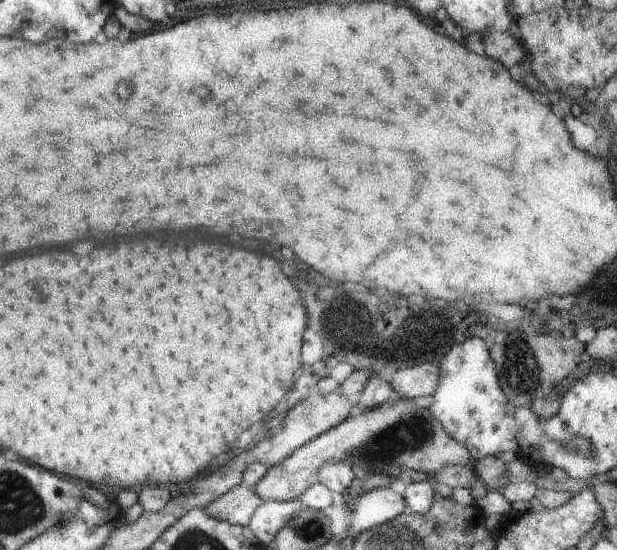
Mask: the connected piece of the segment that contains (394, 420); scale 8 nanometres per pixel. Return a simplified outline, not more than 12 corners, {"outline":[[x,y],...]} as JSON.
{"outline":[[396,396],[349,416],[249,488],[295,499],[322,462],[370,474],[470,466],[426,408]]}

